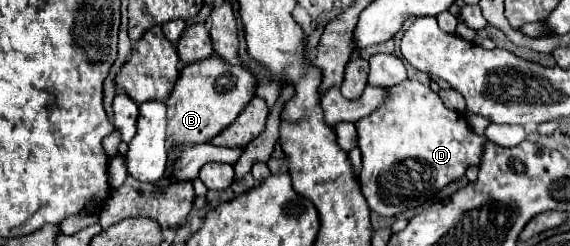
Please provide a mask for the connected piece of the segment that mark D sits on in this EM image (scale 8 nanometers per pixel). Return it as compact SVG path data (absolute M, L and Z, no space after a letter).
M405 80L389 88L387 104L381 104L375 112L357 122L359 132L359 148L363 154L363 168L359 172L363 194L369 202L369 208L381 216L397 216L409 208L419 208L427 204L441 188L449 182L461 178L469 164L479 164L479 156L483 152L485 136L475 134L463 114L445 108L441 98L421 82Z

